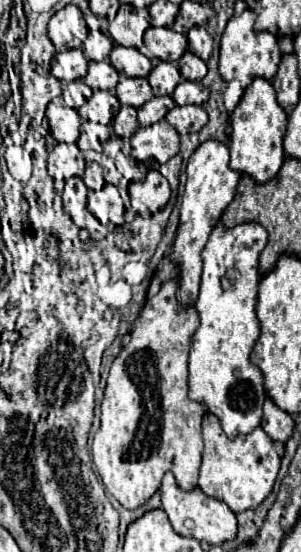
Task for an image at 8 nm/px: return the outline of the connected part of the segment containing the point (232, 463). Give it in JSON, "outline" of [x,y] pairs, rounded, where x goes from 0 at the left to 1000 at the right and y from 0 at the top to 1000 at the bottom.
{"outline":[[[704,748],[671,755],[671,846],[658,882],[718,904],[738,904],[777,929],[850,922],[904,889],[930,850],[930,824],[917,803],[884,788],[870,774],[850,774],[837,784],[791,788],[777,795],[744,795],[744,781],[731,759]]]}

